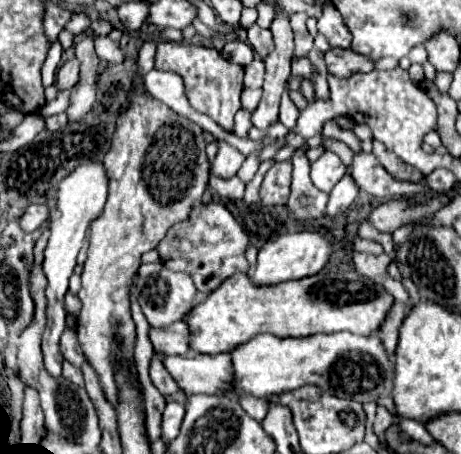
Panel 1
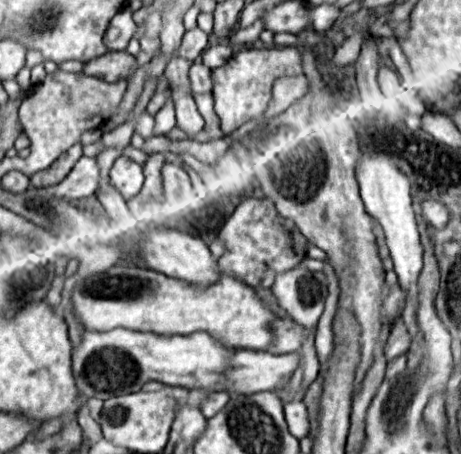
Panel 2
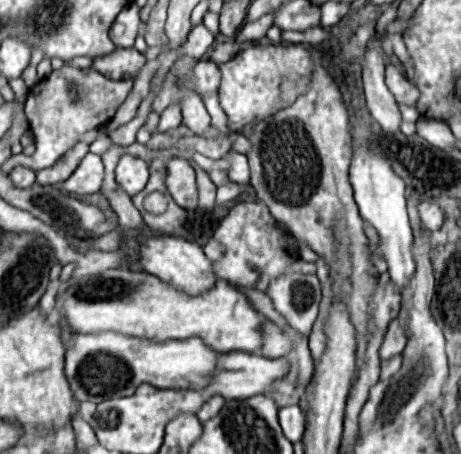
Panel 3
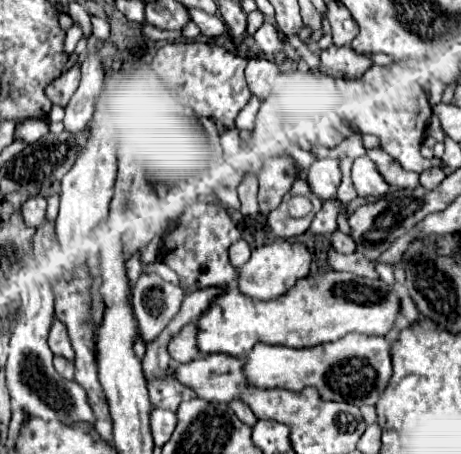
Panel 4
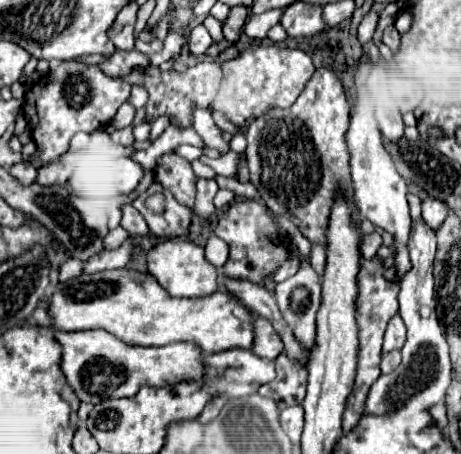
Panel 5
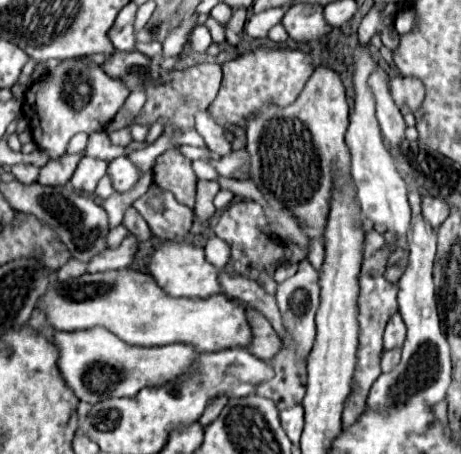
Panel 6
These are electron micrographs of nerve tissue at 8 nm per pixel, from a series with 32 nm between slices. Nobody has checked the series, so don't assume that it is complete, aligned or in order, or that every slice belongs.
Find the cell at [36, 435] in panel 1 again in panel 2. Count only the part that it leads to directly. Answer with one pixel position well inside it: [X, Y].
[434, 414]

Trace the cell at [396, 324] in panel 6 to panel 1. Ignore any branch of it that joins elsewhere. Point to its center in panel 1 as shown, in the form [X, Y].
[68, 345]

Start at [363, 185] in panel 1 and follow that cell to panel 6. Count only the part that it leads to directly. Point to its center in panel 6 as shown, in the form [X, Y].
[90, 171]

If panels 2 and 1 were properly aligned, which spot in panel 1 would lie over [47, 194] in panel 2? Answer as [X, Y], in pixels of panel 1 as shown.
[407, 191]

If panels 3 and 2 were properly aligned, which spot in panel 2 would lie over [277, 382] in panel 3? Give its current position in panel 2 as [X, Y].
[283, 379]

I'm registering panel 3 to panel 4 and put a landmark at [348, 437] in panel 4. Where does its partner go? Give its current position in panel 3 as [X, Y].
[106, 434]

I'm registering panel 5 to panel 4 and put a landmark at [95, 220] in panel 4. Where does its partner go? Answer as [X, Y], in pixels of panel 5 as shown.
[372, 221]

